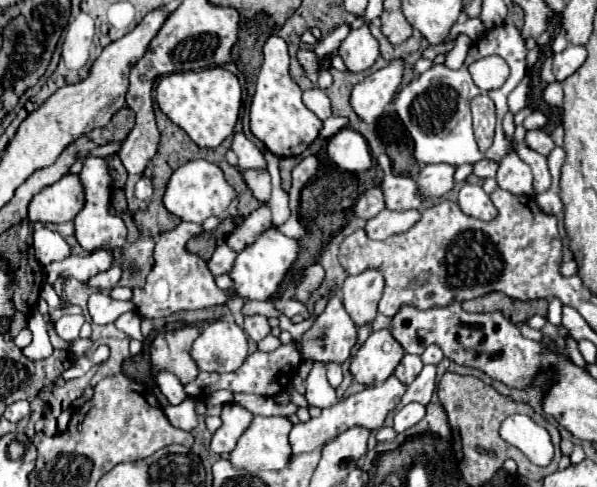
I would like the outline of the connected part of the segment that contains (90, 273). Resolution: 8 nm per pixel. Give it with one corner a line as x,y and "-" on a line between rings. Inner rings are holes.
97,249
89,255
71,255
63,261
51,263
45,267
45,275
47,275
47,283
55,283
55,279
59,275
63,277
75,277
81,283
87,283
91,277
95,277
97,273
107,271
113,265
113,253
109,249

